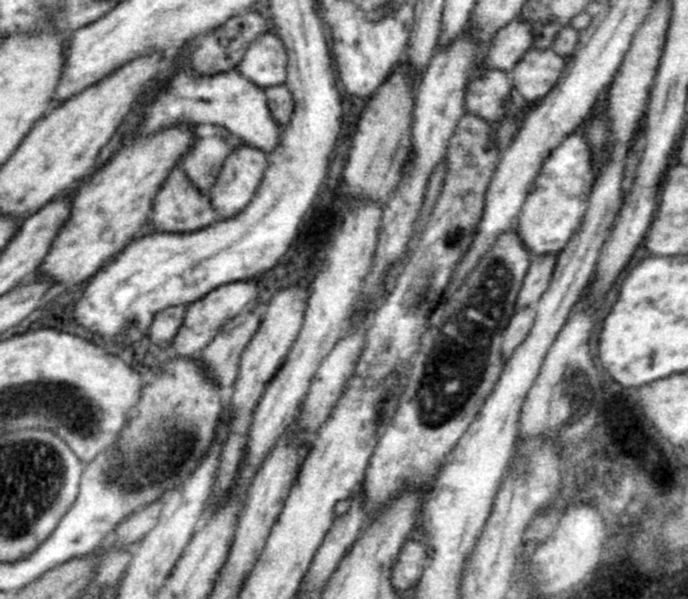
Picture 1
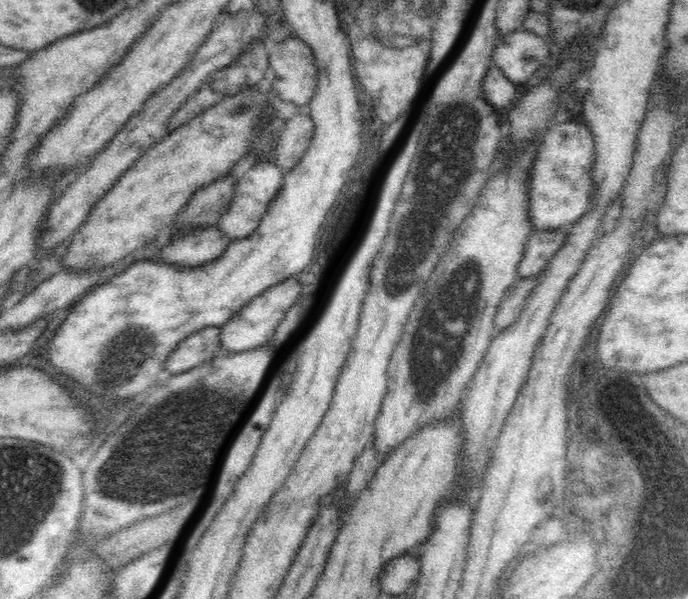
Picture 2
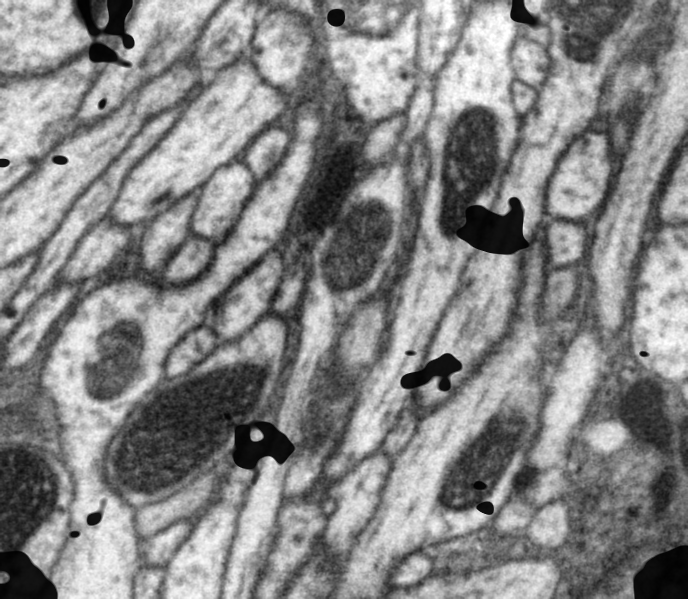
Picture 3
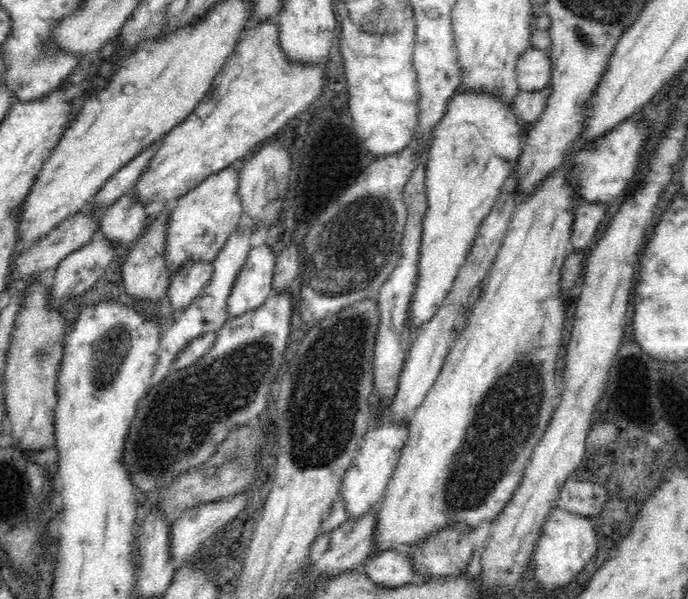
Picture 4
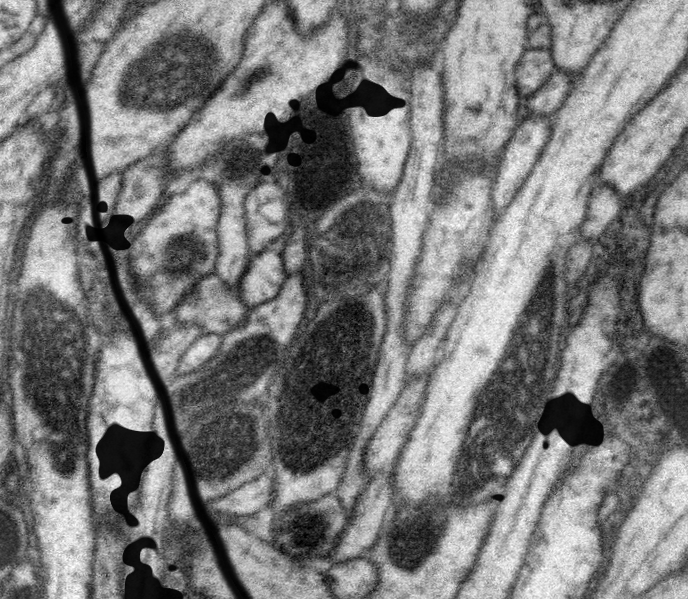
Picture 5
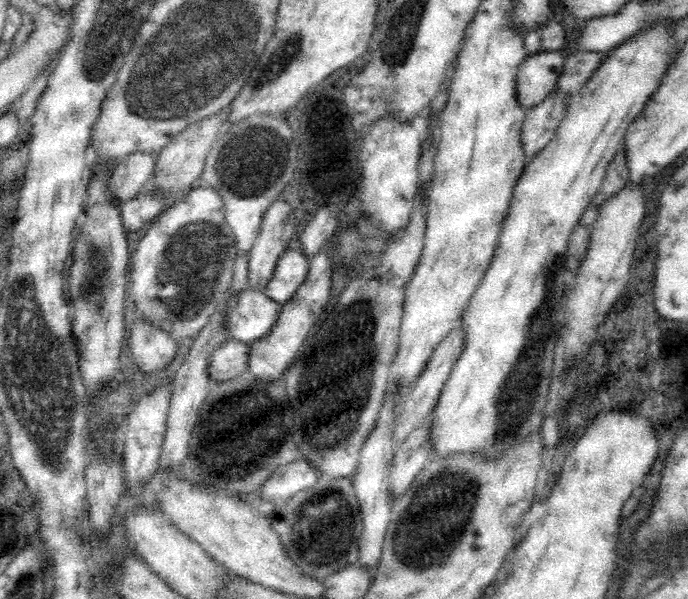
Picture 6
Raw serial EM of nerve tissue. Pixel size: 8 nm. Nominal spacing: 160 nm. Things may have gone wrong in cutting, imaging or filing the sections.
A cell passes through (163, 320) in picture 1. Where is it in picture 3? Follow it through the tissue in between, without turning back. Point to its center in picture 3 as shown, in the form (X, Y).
(197, 346)

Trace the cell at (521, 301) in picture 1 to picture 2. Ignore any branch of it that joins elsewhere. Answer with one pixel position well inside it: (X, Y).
(544, 244)

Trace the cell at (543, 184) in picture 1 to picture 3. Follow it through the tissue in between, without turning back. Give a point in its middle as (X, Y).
(579, 185)

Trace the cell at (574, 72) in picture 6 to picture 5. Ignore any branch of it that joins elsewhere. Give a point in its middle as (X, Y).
(547, 99)

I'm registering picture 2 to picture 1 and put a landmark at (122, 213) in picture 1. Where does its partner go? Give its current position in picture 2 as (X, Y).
(121, 223)

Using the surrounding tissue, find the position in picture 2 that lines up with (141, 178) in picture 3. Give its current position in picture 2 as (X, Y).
(151, 187)

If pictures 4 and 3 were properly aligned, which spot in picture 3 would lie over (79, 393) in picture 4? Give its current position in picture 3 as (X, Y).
(78, 405)

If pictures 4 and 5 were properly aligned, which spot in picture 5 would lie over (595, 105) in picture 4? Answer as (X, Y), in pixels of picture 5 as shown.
(591, 101)

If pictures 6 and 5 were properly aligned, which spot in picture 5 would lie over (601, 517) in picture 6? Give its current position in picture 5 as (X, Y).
(594, 519)

